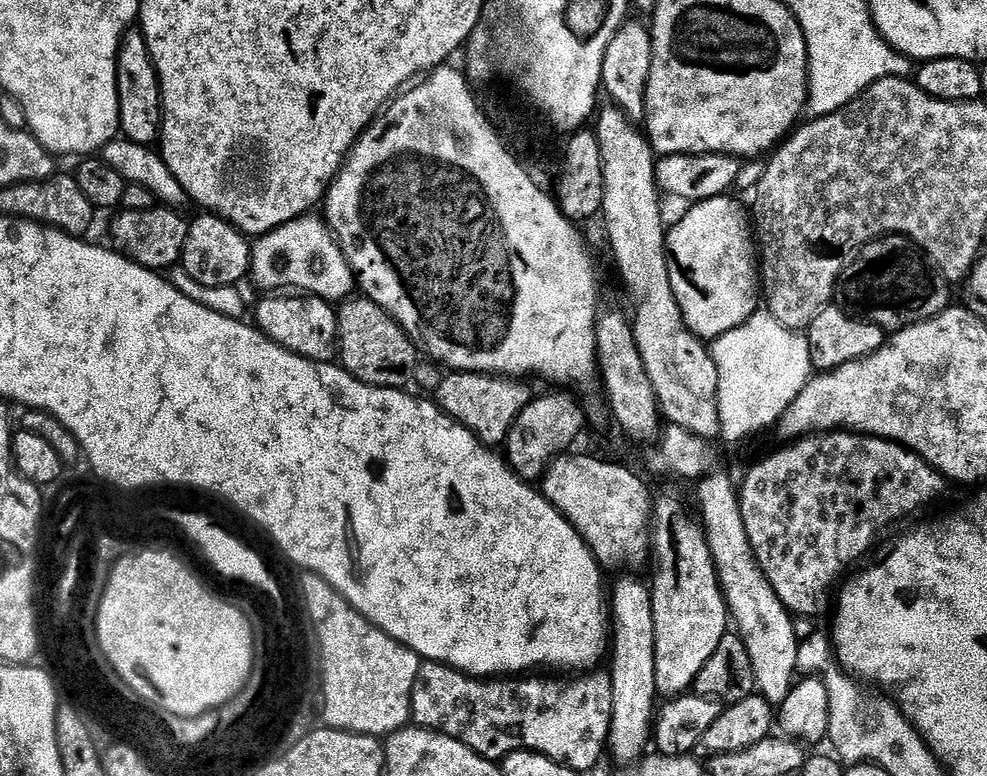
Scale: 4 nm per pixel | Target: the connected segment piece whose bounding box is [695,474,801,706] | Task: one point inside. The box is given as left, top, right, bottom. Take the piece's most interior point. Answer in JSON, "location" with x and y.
{"location":[763,621]}

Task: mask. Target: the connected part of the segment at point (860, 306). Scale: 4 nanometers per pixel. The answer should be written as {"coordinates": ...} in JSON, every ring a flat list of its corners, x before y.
{"coordinates":[[886,236,864,245,847,264,842,274,836,279,834,304,844,309,850,316,868,320,885,330,899,330,921,324,927,320,935,320,939,312,950,306,948,300,949,281,945,280,935,267,926,259,923,252,903,236]]}

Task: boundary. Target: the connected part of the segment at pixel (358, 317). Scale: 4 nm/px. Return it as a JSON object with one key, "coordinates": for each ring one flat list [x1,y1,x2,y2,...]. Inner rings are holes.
{"coordinates":[[349,298,339,305,336,318,338,360,348,372,372,388,407,389,418,363,418,349,398,321,367,298]]}

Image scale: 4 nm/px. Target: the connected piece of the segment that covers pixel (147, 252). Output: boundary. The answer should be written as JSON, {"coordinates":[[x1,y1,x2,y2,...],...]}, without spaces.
{"coordinates":[[157,206,150,210,130,210,124,208,117,211,116,216,108,224,108,236,113,252,119,252,128,260,133,260,138,266,151,268,152,271,163,273,164,268,172,270,181,263,186,246,186,234,189,221,180,217,177,209,167,206]]}

